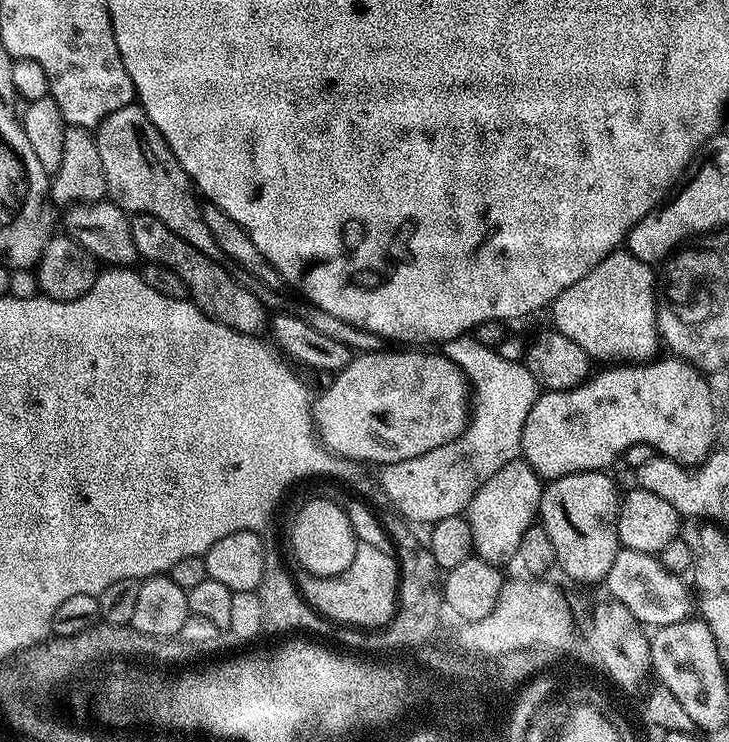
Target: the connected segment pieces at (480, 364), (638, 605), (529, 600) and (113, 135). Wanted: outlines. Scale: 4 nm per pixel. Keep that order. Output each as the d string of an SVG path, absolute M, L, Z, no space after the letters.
M469 334L444 341L442 355L460 367L464 379L474 389L474 415L469 419L462 437L463 443L468 443L468 460L456 460L455 454L451 452L453 449L445 446L430 450L418 458L406 458L397 464L385 464L379 469L381 490L406 519L412 520L413 525L434 525L440 519L461 515L467 509L468 501L480 481L490 474L498 474L502 466L520 456L522 426L526 426L526 414L530 414L530 406L534 406L538 395L538 385L534 382L527 363L507 361L499 356L497 349L482 346L482 342L478 342L475 335Z
M621 547L618 554L614 554L614 566L610 566L610 574L606 581L607 595L618 598L634 618L645 626L653 629L670 626L676 622L689 619L694 604L688 601L688 588L685 581L676 576L651 552L639 552Z
M523 578L524 580L505 579L504 586L500 591L498 602L494 606L494 610L490 614L486 614L484 618L484 628L480 628L480 644L476 644L476 648L484 648L484 652L500 652L500 648L520 648L520 644L552 644L552 649L565 649L572 646L578 638L578 628L572 625L572 612L568 609L568 600L555 588L552 584L547 584L549 581L544 578Z
M139 103L114 110L114 114L96 125L94 135L112 203L129 214L150 214L158 222L166 222L178 238L190 242L202 254L220 256L218 242L214 242L214 234L210 234L210 226L202 218L202 204L192 180Z

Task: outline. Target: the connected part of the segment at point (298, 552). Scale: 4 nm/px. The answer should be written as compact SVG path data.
M312 498L296 512L292 520L292 552L299 567L312 576L336 577L350 566L358 541L342 506L334 502Z

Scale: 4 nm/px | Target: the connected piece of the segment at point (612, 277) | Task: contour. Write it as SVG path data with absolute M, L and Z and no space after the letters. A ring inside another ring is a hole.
M627 250L611 252L606 259L598 262L586 278L578 278L570 290L562 290L550 306L555 331L560 332L570 342L578 342L582 350L593 361L600 362L647 362L657 355L656 347L661 347L662 337L658 327L658 276L649 265L634 258Z

